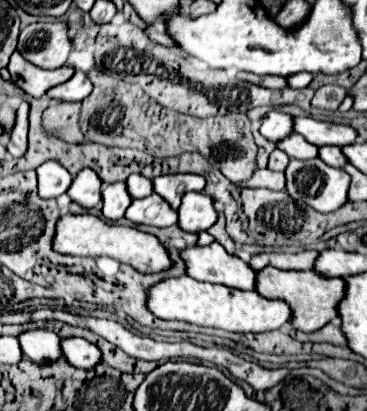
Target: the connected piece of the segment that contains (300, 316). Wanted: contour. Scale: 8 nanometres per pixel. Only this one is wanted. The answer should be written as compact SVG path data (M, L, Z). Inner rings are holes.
M266 267L256 271L256 293L266 299L280 299L286 301L292 309L290 325L298 331L312 333L332 317L336 317L336 301L344 295L344 281L342 279L326 279L314 271L282 271L276 267Z

